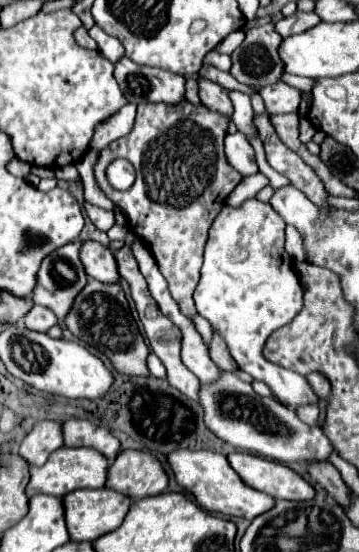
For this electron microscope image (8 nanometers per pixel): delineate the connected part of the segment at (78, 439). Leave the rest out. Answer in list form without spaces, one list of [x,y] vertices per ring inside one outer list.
[[[81,418],[67,420],[63,424],[63,436],[65,436],[65,446],[95,448],[109,460],[113,460],[121,450],[121,442],[107,428],[95,426],[89,420],[81,420]]]

